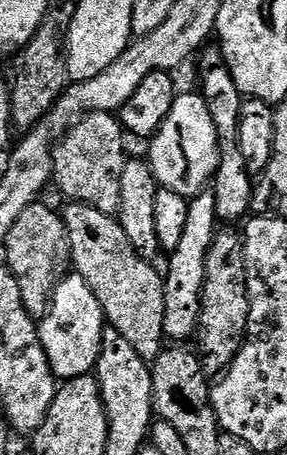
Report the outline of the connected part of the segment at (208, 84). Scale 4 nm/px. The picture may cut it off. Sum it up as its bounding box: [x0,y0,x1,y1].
[197,44,256,223]

